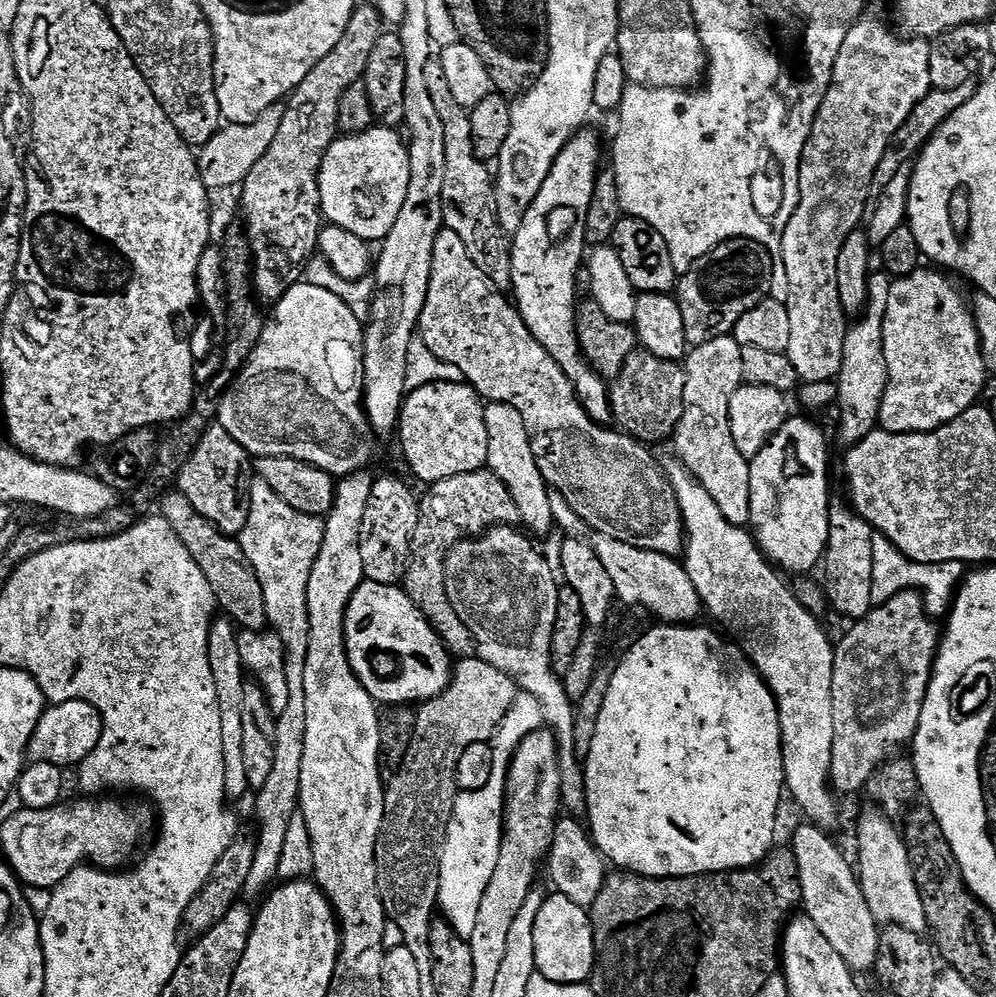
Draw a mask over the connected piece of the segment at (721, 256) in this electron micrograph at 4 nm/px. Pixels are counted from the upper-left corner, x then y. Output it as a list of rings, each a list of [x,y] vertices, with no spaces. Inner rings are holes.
[[[741,236],[714,246],[710,254],[698,258],[698,262],[694,262],[690,270],[679,277],[674,289],[689,345],[731,336],[734,326],[738,326],[738,318],[742,318],[746,310],[754,310],[758,302],[769,299],[773,271],[773,253],[757,240]]]

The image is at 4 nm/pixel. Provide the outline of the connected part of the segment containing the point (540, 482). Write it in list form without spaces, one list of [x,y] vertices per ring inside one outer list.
[[[489,403],[485,407],[485,422],[489,431],[487,471],[494,473],[506,486],[506,490],[510,490],[510,496],[518,506],[519,521],[528,526],[527,531],[533,537],[546,535],[551,528],[554,528],[550,510],[550,498],[553,493],[542,478],[542,470],[538,470],[532,439],[522,414],[518,414],[518,410],[514,410],[514,406],[509,404]]]

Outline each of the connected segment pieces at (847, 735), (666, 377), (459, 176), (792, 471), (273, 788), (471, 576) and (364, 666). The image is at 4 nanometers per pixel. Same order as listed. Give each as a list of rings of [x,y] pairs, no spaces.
[[[909,590],[900,592],[894,598],[887,600],[885,604],[877,604],[872,610],[865,614],[860,620],[851,625],[849,632],[842,638],[840,644],[835,645],[834,651],[834,678],[832,679],[832,701],[834,702],[834,754],[830,774],[832,775],[832,787],[837,793],[865,791],[868,779],[876,773],[881,764],[893,759],[900,747],[911,745],[916,736],[918,722],[922,718],[922,706],[926,702],[926,690],[928,683],[932,681],[932,670],[936,667],[936,651],[940,649],[940,637],[942,635],[939,627],[935,628],[933,617],[924,611],[924,598],[919,592]]]
[[[637,350],[626,358],[626,366],[618,374],[616,380],[611,381],[608,393],[612,403],[612,419],[627,435],[636,437],[637,440],[648,446],[656,446],[659,440],[675,437],[676,427],[684,413],[684,399],[686,398],[686,374],[677,361],[663,360],[654,354]]]
[[[439,59],[426,62],[424,71],[434,110],[442,118],[442,130],[446,130],[446,179],[442,182],[442,214],[444,227],[454,230],[466,245],[466,254],[474,258],[474,266],[494,282],[501,292],[512,291],[512,241],[509,233],[500,225],[496,209],[496,186],[493,173],[485,161],[477,160],[474,142],[470,134],[469,109],[458,106],[454,94],[446,82]]]
[[[789,419],[770,443],[751,457],[750,531],[760,551],[777,569],[808,574],[825,559],[829,507],[828,444],[814,421]]]
[[[256,478],[252,481],[250,494],[249,521],[239,534],[240,545],[254,570],[258,574],[258,582],[262,582],[262,594],[266,594],[266,612],[268,623],[282,638],[282,646],[286,654],[286,683],[290,685],[290,703],[286,710],[276,717],[276,741],[274,742],[274,770],[266,786],[255,793],[256,816],[260,824],[257,831],[257,846],[250,875],[245,886],[247,895],[263,893],[277,878],[286,840],[286,832],[291,818],[298,812],[300,806],[300,779],[302,778],[302,750],[306,750],[306,650],[310,646],[310,618],[308,617],[308,587],[310,586],[310,570],[314,570],[314,562],[322,550],[324,537],[324,520],[318,516],[307,516],[288,506],[264,482]]]
[[[497,526],[475,538],[458,541],[449,550],[444,563],[446,594],[454,610],[458,610],[458,618],[470,626],[479,659],[511,676],[520,692],[529,692],[538,698],[545,725],[556,735],[556,743],[560,745],[563,811],[569,816],[584,818],[588,815],[588,799],[582,760],[576,755],[574,746],[576,709],[574,701],[566,694],[563,679],[552,669],[550,650],[561,585],[554,568],[552,573],[551,566],[531,544],[533,541],[523,531],[516,530],[512,526]]]
[[[365,580],[354,590],[350,606],[344,615],[344,641],[348,651],[348,661],[362,686],[380,706],[407,704],[419,705],[426,700],[433,700],[446,690],[452,678],[453,657],[444,646],[444,641],[430,626],[428,619],[420,613],[418,606],[410,602],[403,587]]]

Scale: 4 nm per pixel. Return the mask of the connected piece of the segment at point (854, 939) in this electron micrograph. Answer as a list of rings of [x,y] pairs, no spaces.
[[[807,822],[801,825],[793,834],[790,847],[798,862],[803,911],[853,973],[861,974],[867,968],[868,971],[875,969],[881,925],[877,924],[874,914],[870,914],[870,906],[866,906],[866,898],[853,865],[852,868],[848,865],[847,858],[840,853],[839,846],[828,837],[831,835],[825,829]]]

